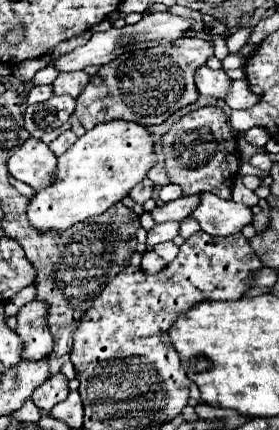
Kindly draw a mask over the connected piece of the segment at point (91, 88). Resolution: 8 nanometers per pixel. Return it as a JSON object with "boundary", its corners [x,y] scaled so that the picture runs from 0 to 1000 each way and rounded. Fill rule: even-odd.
{"boundary":[[[652,86],[566,109],[452,119],[409,142],[366,151],[358,165],[323,179],[323,193],[280,226],[280,253],[265,263],[301,300],[409,277],[473,281],[516,295],[573,291],[638,253],[710,230],[695,165],[760,133],[767,100],[703,86]]]}

